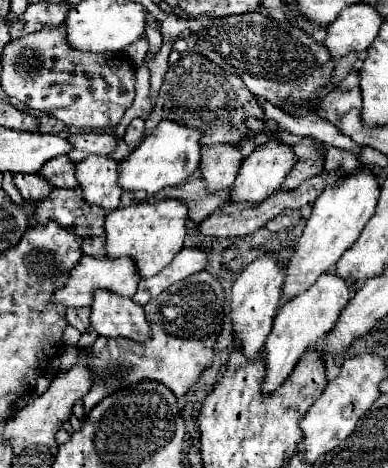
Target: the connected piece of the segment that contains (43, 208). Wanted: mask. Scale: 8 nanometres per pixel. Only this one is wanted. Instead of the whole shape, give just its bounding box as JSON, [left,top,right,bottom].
[29,188,105,238]

